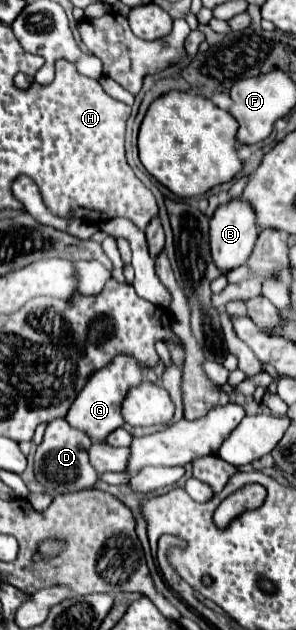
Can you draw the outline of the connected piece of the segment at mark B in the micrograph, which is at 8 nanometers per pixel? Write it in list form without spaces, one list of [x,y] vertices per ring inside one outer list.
[[[240,199],[220,205],[210,219],[210,253],[214,255],[214,265],[218,265],[218,269],[222,269],[224,275],[230,269],[236,269],[238,265],[244,265],[254,249],[256,237],[258,237],[258,227],[256,227],[254,209],[250,205],[242,203]]]

